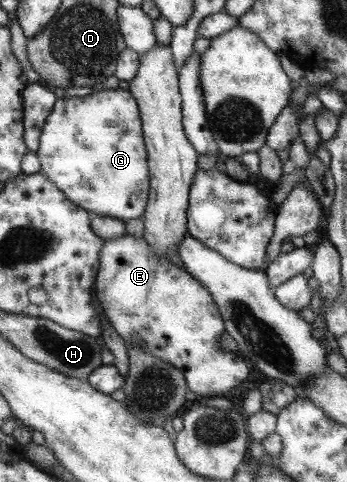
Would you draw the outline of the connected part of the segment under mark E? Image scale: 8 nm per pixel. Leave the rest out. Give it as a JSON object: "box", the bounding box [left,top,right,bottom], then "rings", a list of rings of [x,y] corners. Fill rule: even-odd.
{"box":[95,234,249,396],"rings":[[[125,234],[103,241],[95,290],[105,318],[124,343],[181,370],[191,392],[223,396],[245,380],[249,370],[243,356],[215,350],[215,334],[219,338],[226,326],[209,291],[183,267],[155,257],[143,238]]]}

